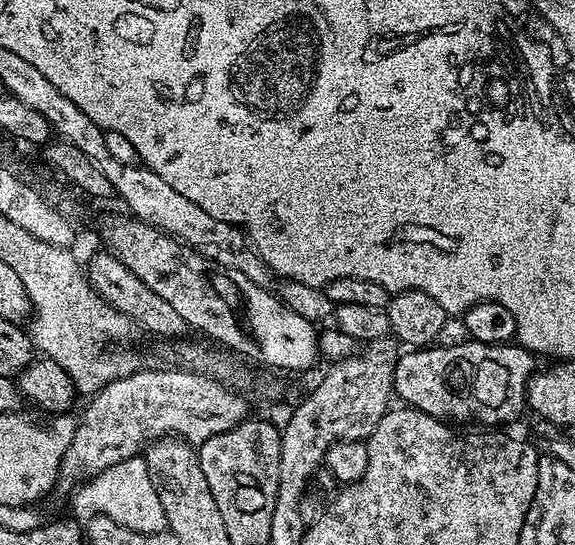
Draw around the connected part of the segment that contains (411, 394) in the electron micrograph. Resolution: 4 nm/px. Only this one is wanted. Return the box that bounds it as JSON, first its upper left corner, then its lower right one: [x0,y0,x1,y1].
[393,339,535,427]

